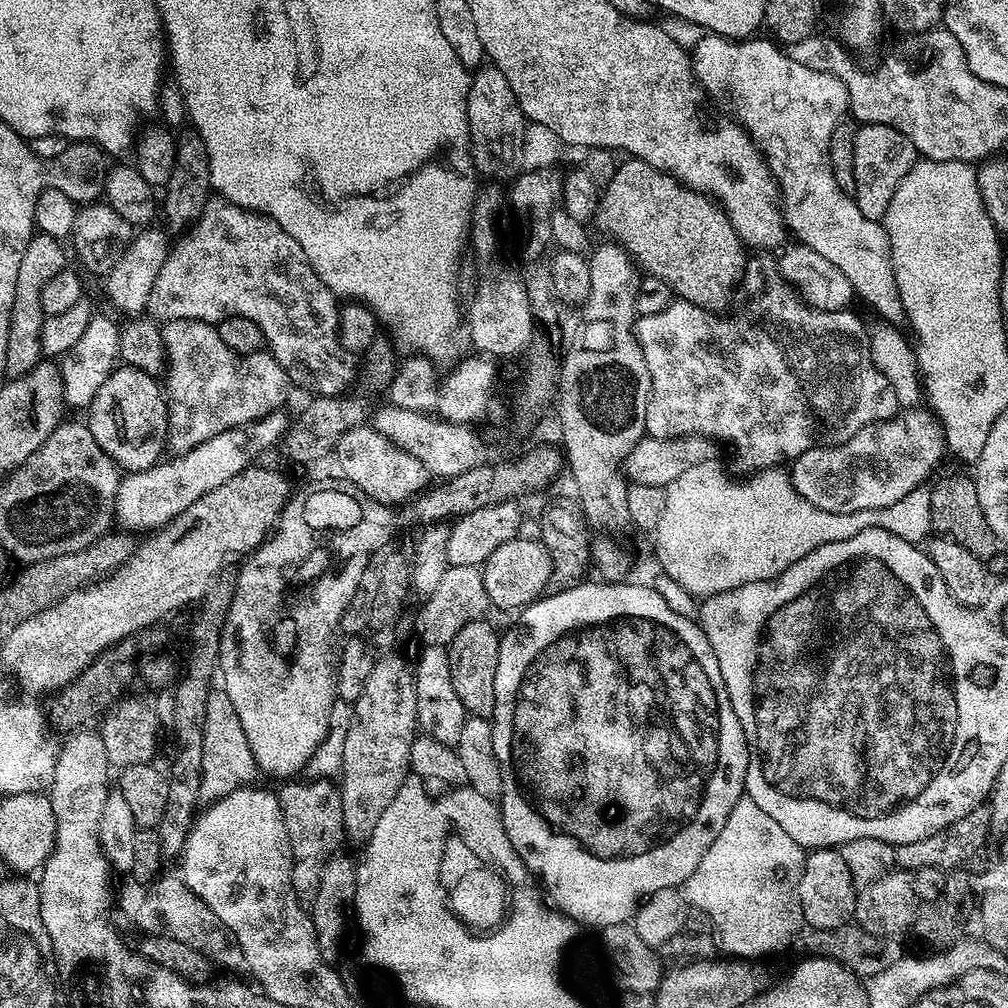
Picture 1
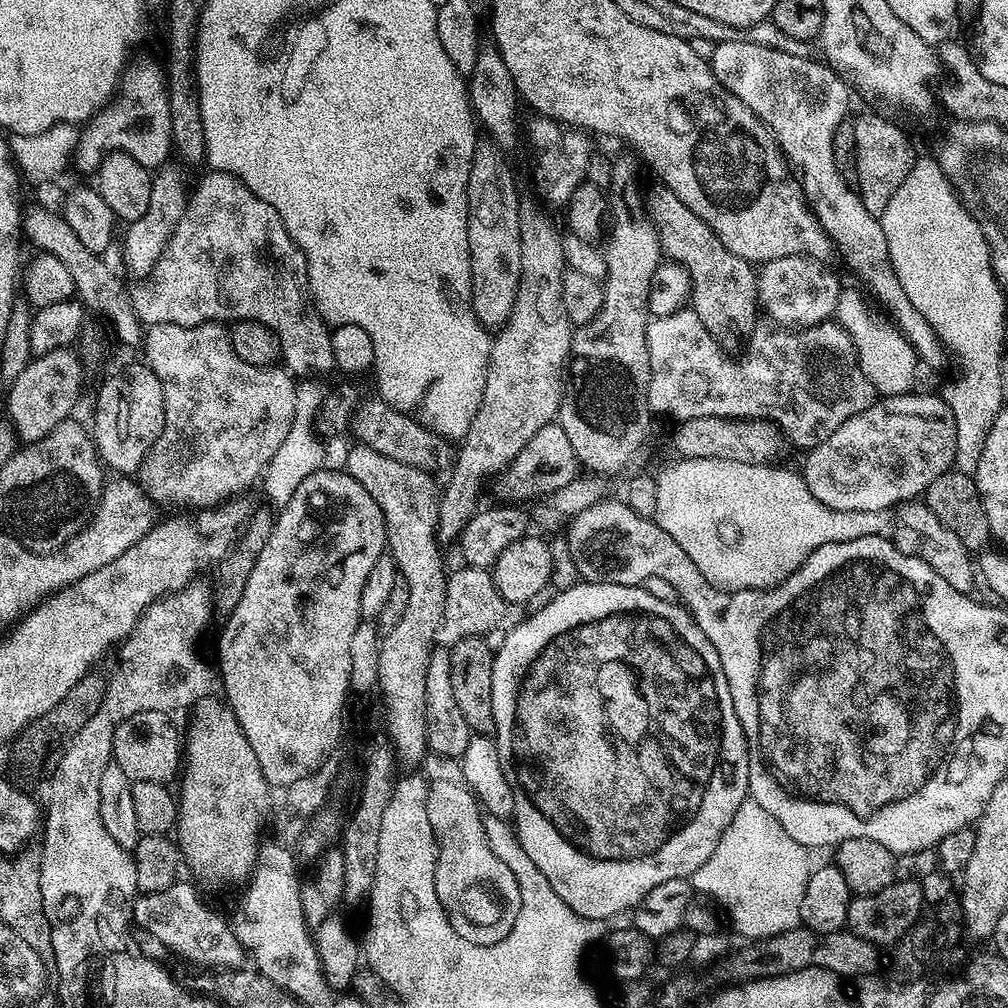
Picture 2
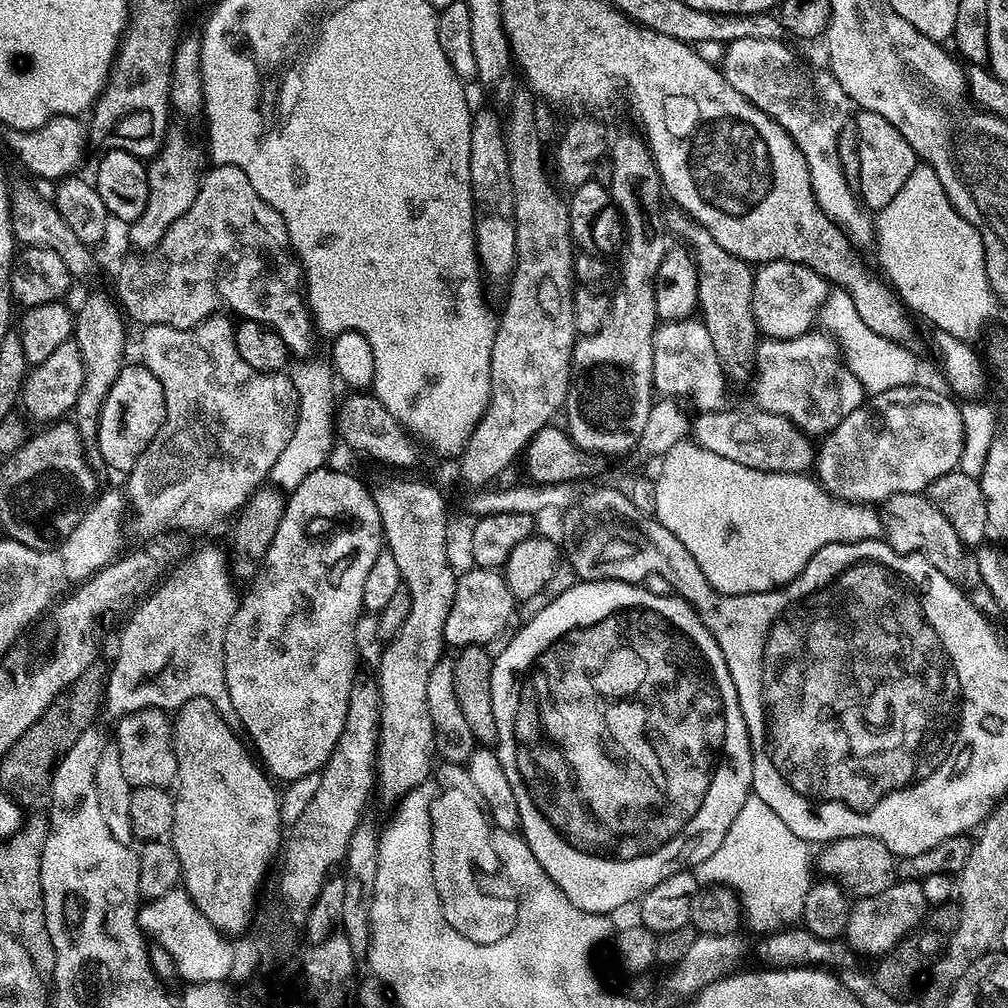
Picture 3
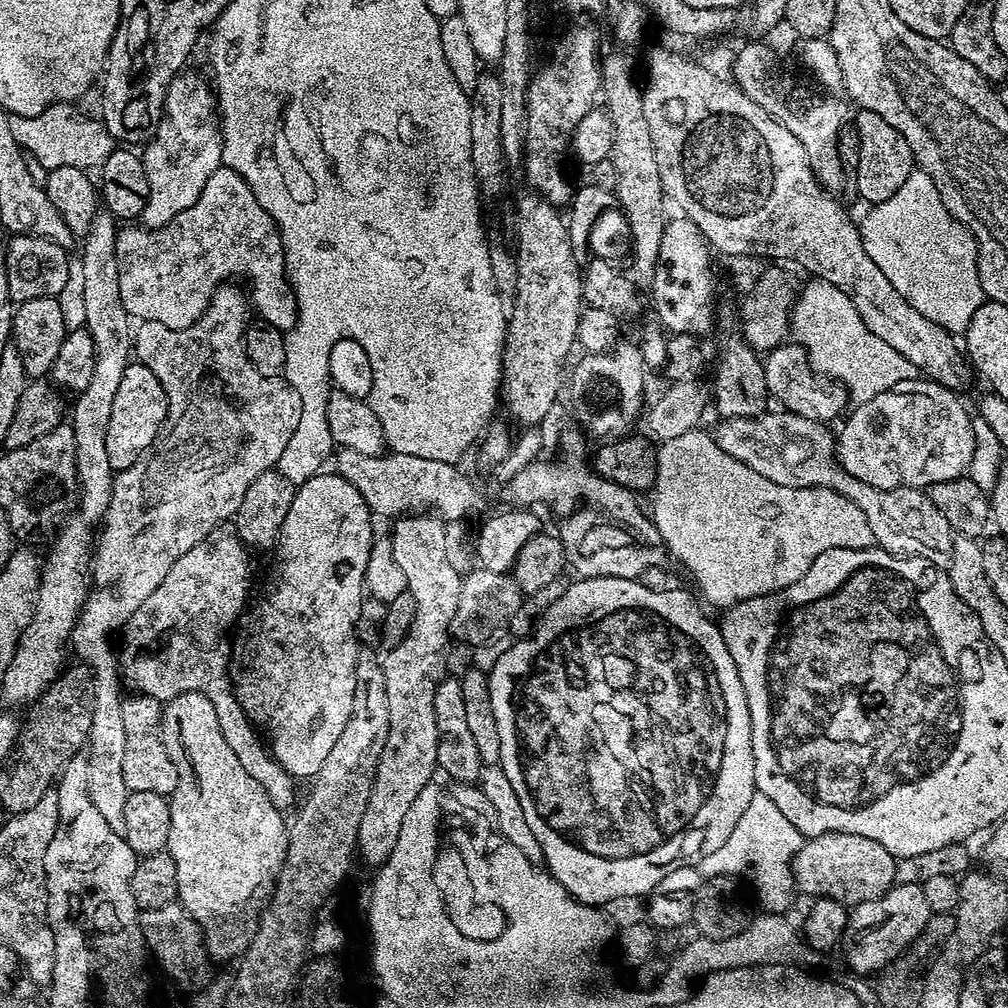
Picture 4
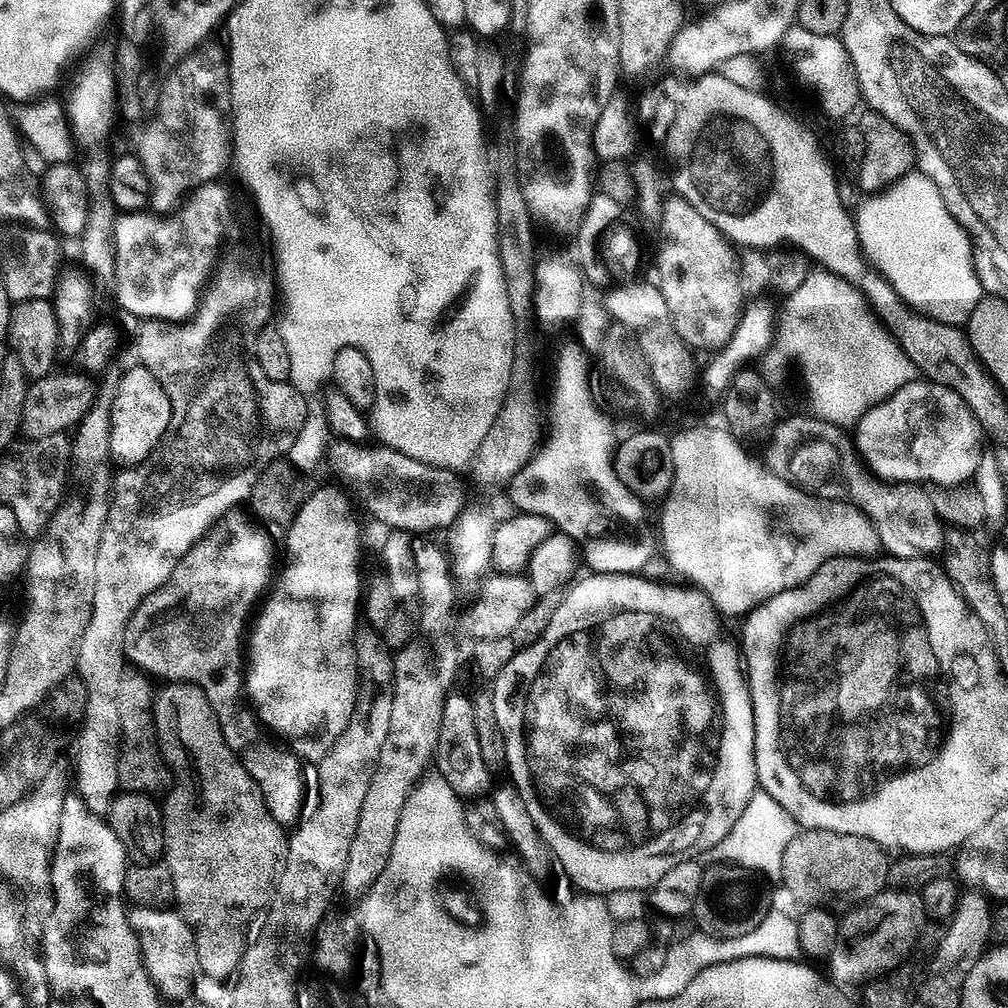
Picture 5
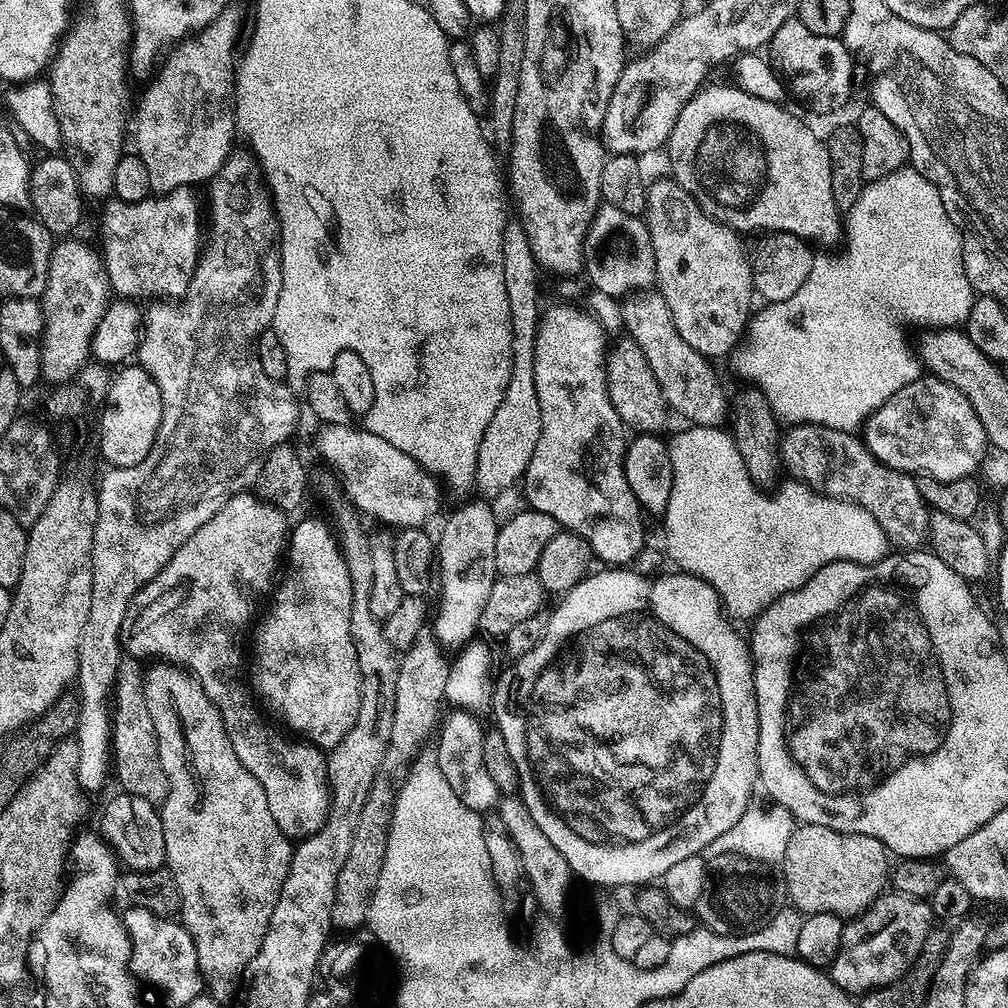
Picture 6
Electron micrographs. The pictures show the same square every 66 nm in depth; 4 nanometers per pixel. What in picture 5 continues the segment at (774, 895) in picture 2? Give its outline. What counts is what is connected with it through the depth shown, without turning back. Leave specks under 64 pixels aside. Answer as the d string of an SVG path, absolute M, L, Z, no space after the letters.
M758 790L752 795L750 802L746 802L746 810L738 814L738 822L734 822L730 834L726 834L722 842L709 848L706 856L712 862L741 864L757 874L776 874L782 866L782 854L786 854L786 846L790 846L797 831L796 819L786 810L782 810L782 806L778 806L778 802L770 798L770 794Z

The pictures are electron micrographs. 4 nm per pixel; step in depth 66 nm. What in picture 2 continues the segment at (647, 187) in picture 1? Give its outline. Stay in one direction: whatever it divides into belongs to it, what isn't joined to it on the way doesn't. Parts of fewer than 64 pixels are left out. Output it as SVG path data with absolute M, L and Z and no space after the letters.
M656 186L649 196L647 193L646 212L659 231L661 253L688 272L692 283L691 310L720 347L725 350L740 348L758 327L757 269L728 250L711 226L668 188Z

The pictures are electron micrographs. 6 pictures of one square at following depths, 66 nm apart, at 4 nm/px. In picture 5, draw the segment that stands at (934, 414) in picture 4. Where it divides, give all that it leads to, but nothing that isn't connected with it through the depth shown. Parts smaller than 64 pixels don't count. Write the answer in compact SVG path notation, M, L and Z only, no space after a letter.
M927 378L911 380L906 386L894 390L894 394L890 394L887 400L878 402L874 407L868 408L866 414L862 414L862 418L857 420L854 425L854 443L856 451L859 452L864 463L867 464L877 476L883 477L884 480L895 480L897 482L925 482L924 480L928 480L927 482L931 482L932 484L963 484L971 481L980 466L982 457L980 436L982 437L980 423L976 421L974 414L970 410L970 406L966 406L964 399L958 394L954 394L954 390L950 390L941 384L935 384L933 380Z

